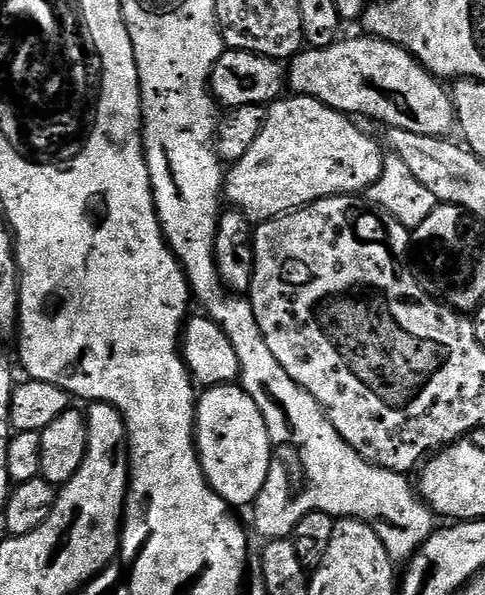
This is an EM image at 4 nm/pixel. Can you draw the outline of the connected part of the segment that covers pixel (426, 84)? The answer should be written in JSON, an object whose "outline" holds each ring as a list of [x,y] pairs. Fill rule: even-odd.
{"outline":[[[361,34],[355,40],[345,40],[339,38],[333,44],[329,44],[326,48],[307,47],[305,50],[298,53],[296,56],[291,56],[288,61],[288,71],[286,73],[286,82],[289,91],[296,96],[307,96],[308,98],[316,98],[320,102],[324,102],[332,110],[344,112],[347,114],[355,114],[359,112],[362,116],[371,116],[374,120],[379,120],[382,126],[386,128],[399,128],[400,130],[408,130],[412,134],[424,134],[425,136],[441,136],[443,138],[451,135],[450,131],[455,131],[456,117],[454,115],[454,102],[449,91],[442,89],[443,81],[439,77],[433,76],[431,72],[427,72],[425,66],[419,64],[411,52],[404,50],[400,46],[396,46],[387,40],[380,40],[376,36],[369,34]]]}

